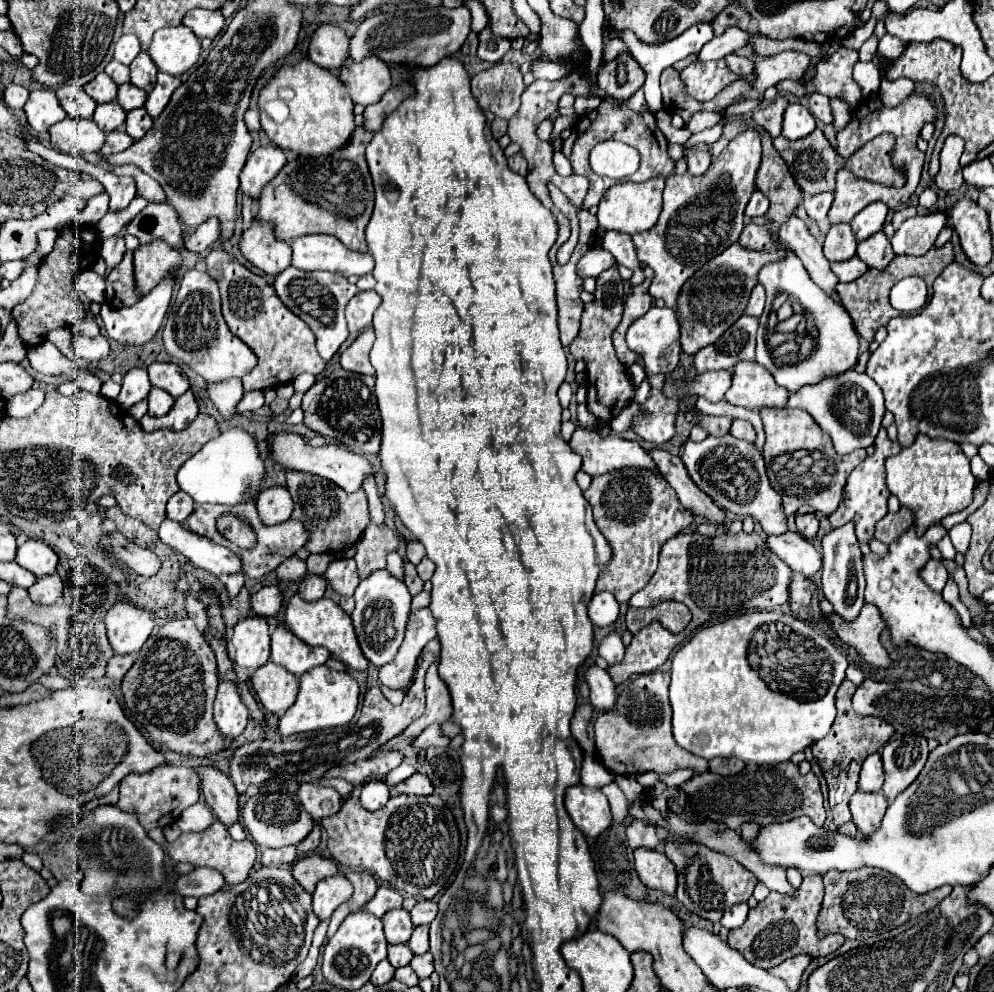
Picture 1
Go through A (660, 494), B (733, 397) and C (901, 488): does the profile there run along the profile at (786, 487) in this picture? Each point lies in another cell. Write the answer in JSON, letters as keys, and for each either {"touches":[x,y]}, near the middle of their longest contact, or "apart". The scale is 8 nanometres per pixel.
{"A":"apart","B":{"touches":[772,407]},"C":"apart"}

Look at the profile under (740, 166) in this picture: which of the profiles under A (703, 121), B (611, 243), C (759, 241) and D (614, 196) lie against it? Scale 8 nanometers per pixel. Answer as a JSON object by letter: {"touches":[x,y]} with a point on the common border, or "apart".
{"A":"apart","B":{"touches":[635,250]},"C":{"touches":[741,231]},"D":{"touches":[660,211]}}

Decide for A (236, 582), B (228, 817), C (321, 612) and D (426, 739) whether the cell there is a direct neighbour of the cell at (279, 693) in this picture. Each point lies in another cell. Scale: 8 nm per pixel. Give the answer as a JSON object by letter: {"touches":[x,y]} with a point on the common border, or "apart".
{"A":"apart","B":"apart","C":"apart","D":"apart"}

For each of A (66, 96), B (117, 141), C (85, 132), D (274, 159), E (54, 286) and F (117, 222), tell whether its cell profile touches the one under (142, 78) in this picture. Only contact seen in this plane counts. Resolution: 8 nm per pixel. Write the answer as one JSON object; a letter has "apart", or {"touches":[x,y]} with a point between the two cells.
{"A":"apart","B":"apart","C":"apart","D":"apart","E":"apart","F":"apart"}

